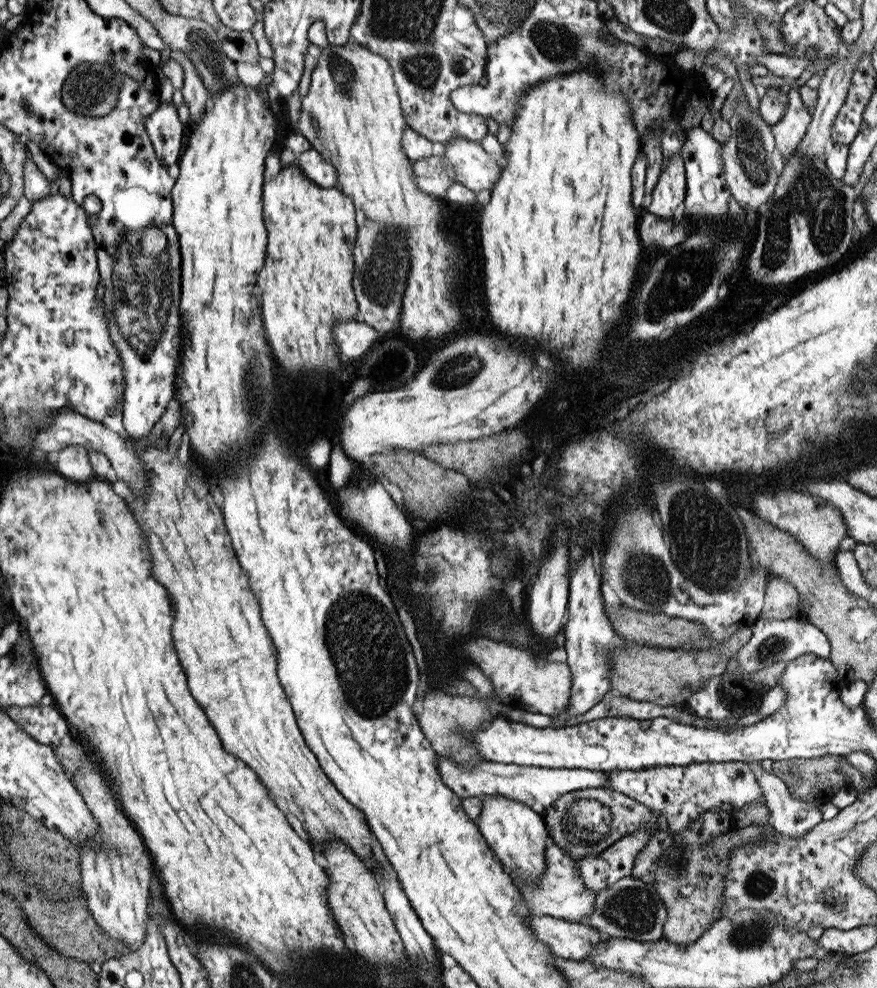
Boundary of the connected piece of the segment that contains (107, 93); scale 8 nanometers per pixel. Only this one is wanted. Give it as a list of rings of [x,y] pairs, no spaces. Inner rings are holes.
[[[104,63],[75,66],[63,82],[61,99],[68,110],[82,116],[104,116],[116,106],[123,80]]]

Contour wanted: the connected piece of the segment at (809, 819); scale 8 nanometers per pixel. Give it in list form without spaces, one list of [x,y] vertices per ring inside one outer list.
[[[760,761],[748,762],[761,784],[765,803],[770,811],[769,823],[784,837],[804,837],[822,822],[822,812],[814,805],[792,797],[784,782],[760,767]]]

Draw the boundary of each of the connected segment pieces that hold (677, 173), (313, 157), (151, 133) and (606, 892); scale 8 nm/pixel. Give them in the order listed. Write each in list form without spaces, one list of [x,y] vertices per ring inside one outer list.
[[[679,152],[664,164],[653,190],[650,206],[647,208],[649,212],[662,220],[673,218],[676,208],[684,202],[685,182],[684,158]]]
[[[311,148],[296,157],[295,166],[301,170],[301,174],[305,174],[306,178],[324,188],[335,186],[336,167],[332,163],[328,163],[317,150]]]
[[[172,102],[161,103],[145,122],[149,139],[154,147],[160,163],[169,170],[171,178],[177,178],[179,160],[182,154],[182,138],[184,129],[189,124],[182,124],[178,119],[177,108]]]
[[[628,876],[595,893],[594,911],[590,917],[586,917],[584,924],[593,926],[608,938],[652,942],[663,938],[663,924],[666,921],[667,909],[654,883],[646,883]]]

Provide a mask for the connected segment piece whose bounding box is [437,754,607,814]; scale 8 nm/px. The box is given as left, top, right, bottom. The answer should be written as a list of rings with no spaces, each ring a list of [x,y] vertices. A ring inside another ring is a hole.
[[[439,756],[438,768],[440,776],[446,786],[450,787],[461,799],[470,797],[484,796],[505,796],[506,798],[513,798],[518,802],[522,801],[522,804],[528,805],[534,809],[538,814],[544,814],[547,808],[552,806],[552,803],[561,795],[571,790],[580,792],[587,788],[598,788],[606,786],[607,774],[604,771],[591,771],[588,769],[579,768],[540,768],[535,766],[522,766],[517,764],[502,764],[492,761],[479,762],[472,768],[464,768],[451,760],[448,760],[448,756]]]

